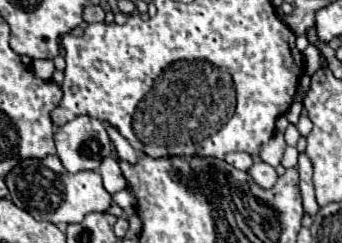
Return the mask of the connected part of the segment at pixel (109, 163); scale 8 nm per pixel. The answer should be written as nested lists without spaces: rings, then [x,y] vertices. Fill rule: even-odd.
[[[104,158],[98,172],[100,172],[102,180],[104,180],[104,188],[106,188],[110,194],[124,190],[126,180],[124,180],[122,170],[120,170],[120,166],[118,166],[118,162],[116,162],[114,158]]]

